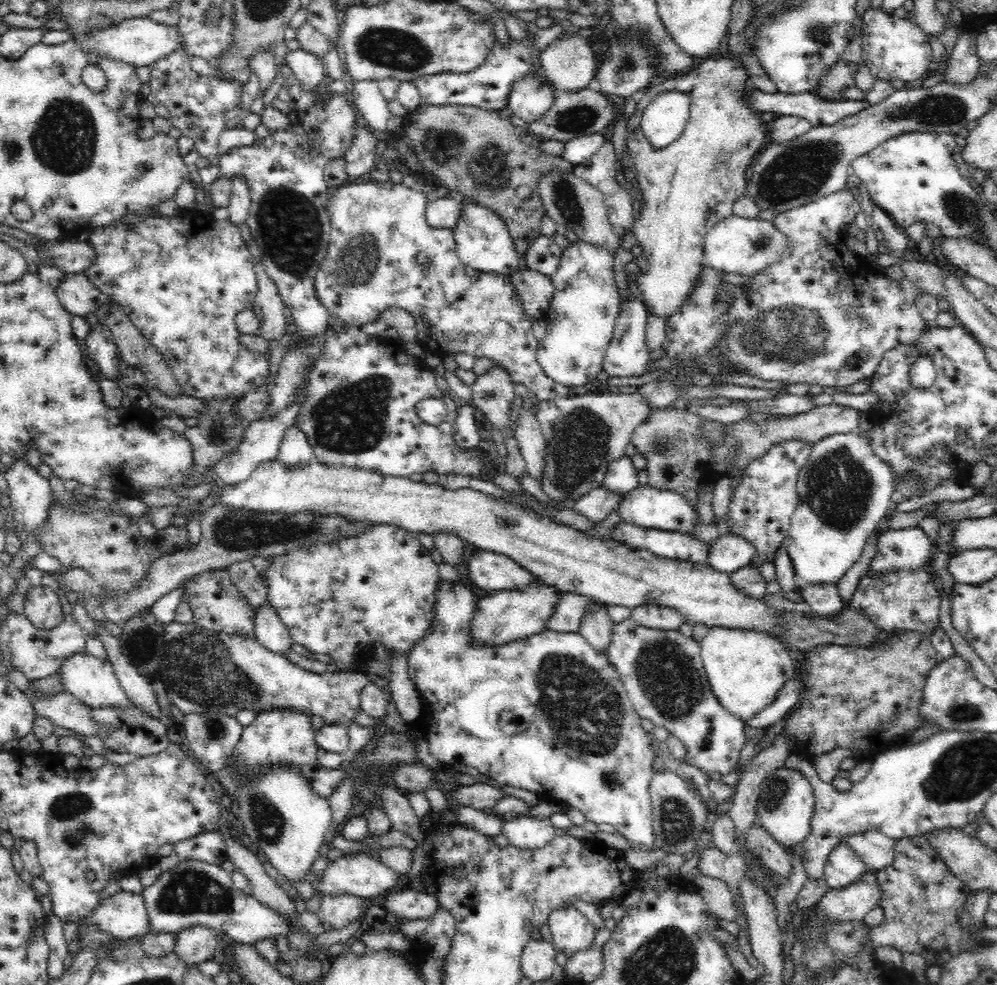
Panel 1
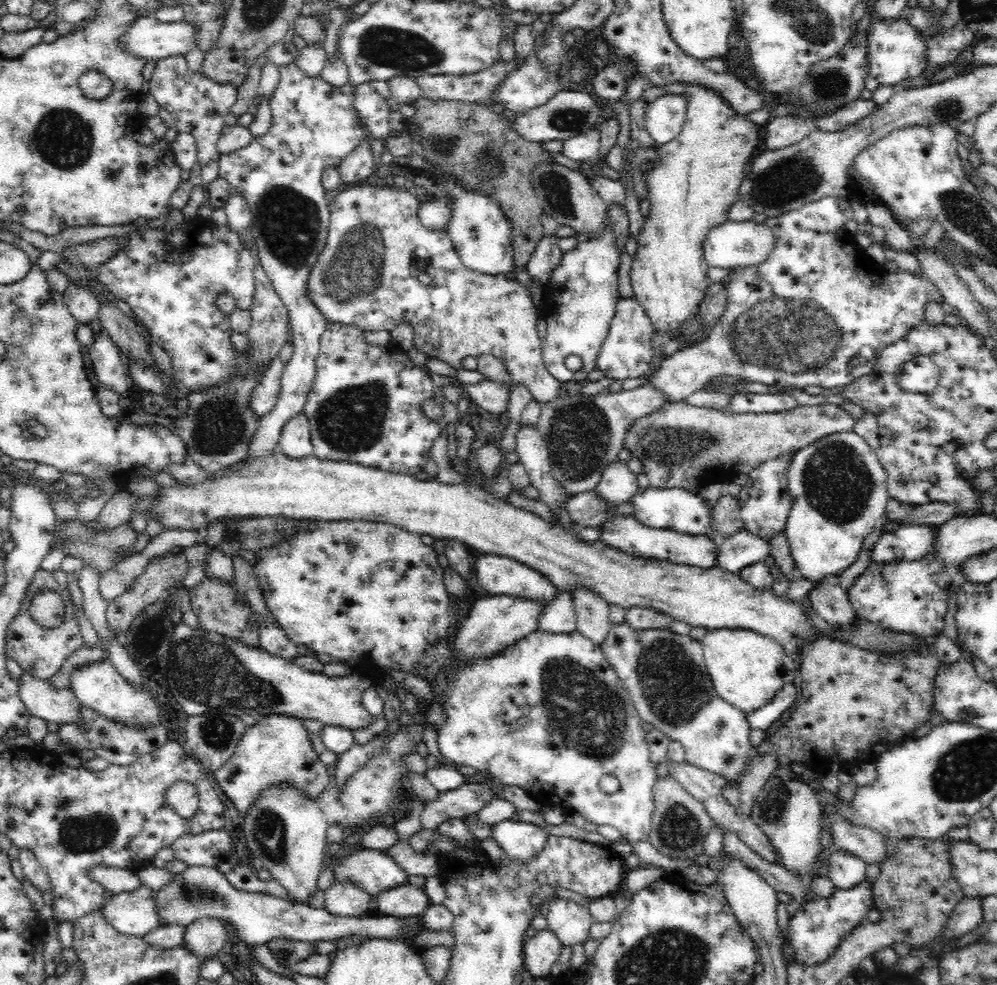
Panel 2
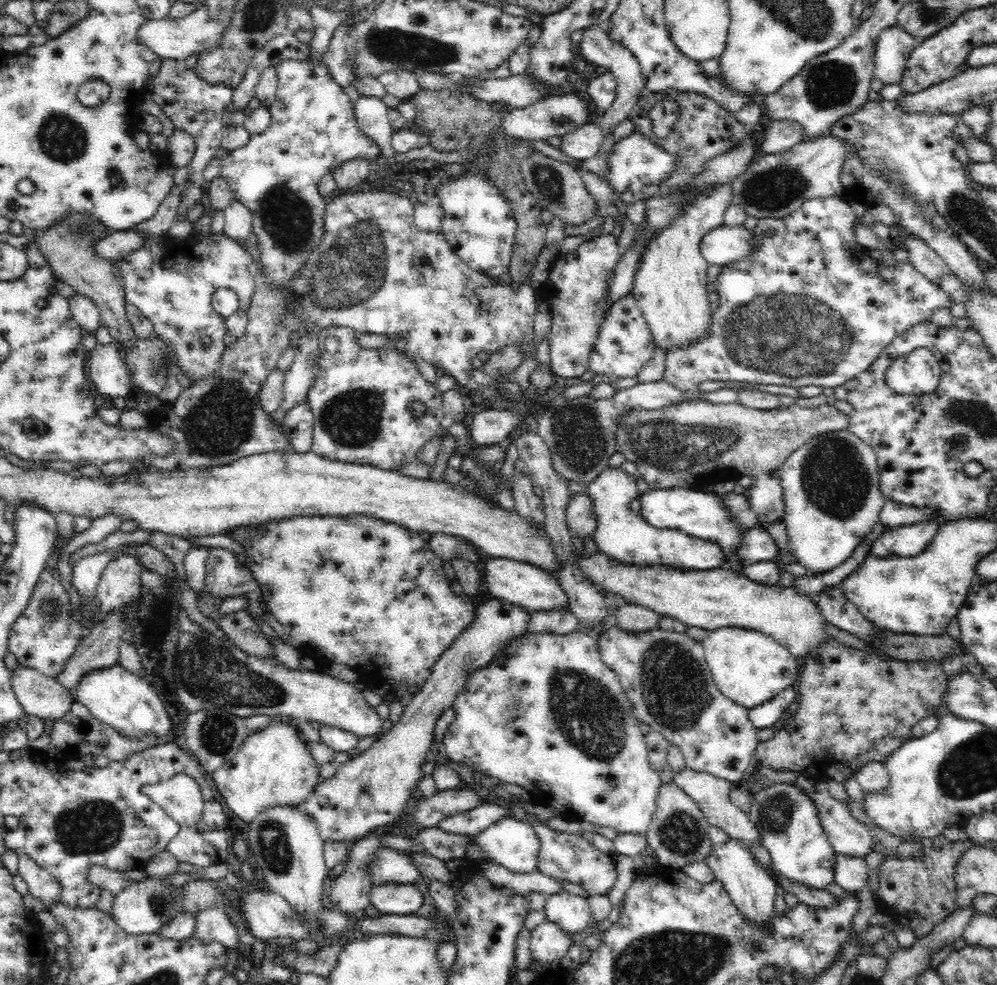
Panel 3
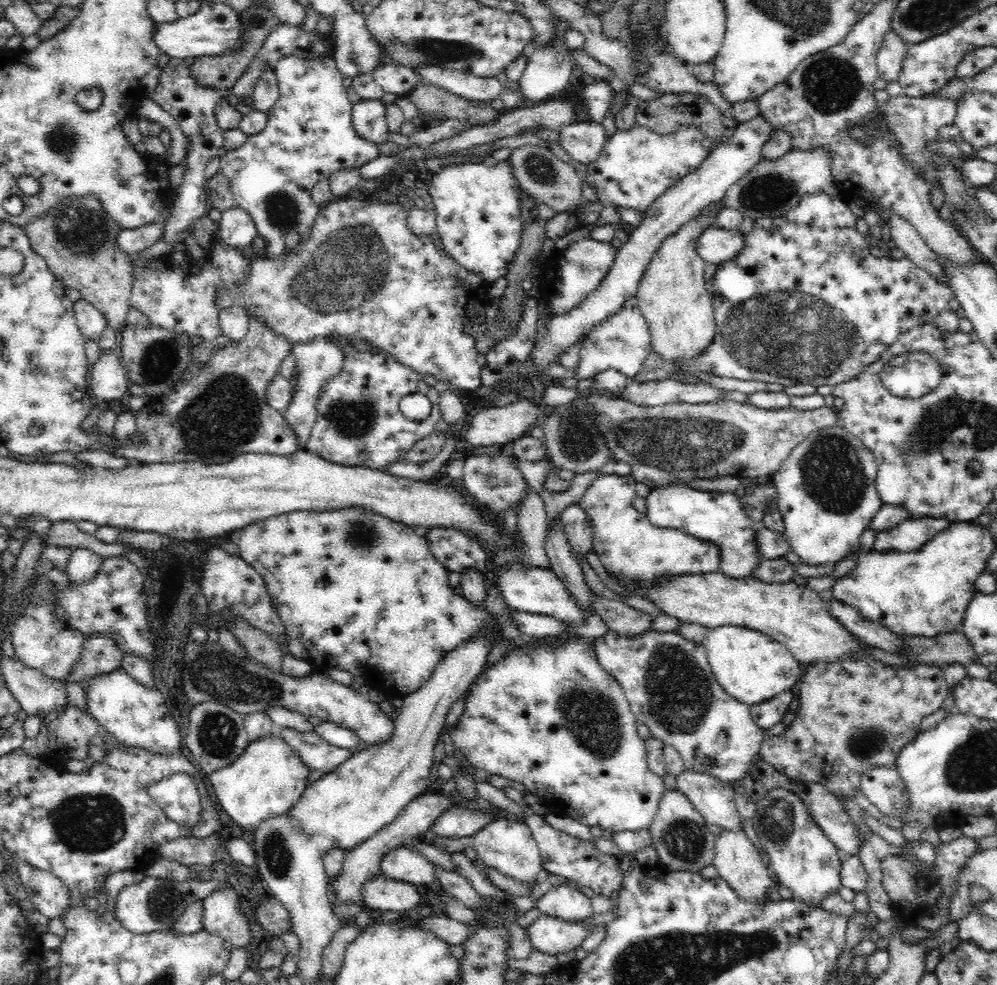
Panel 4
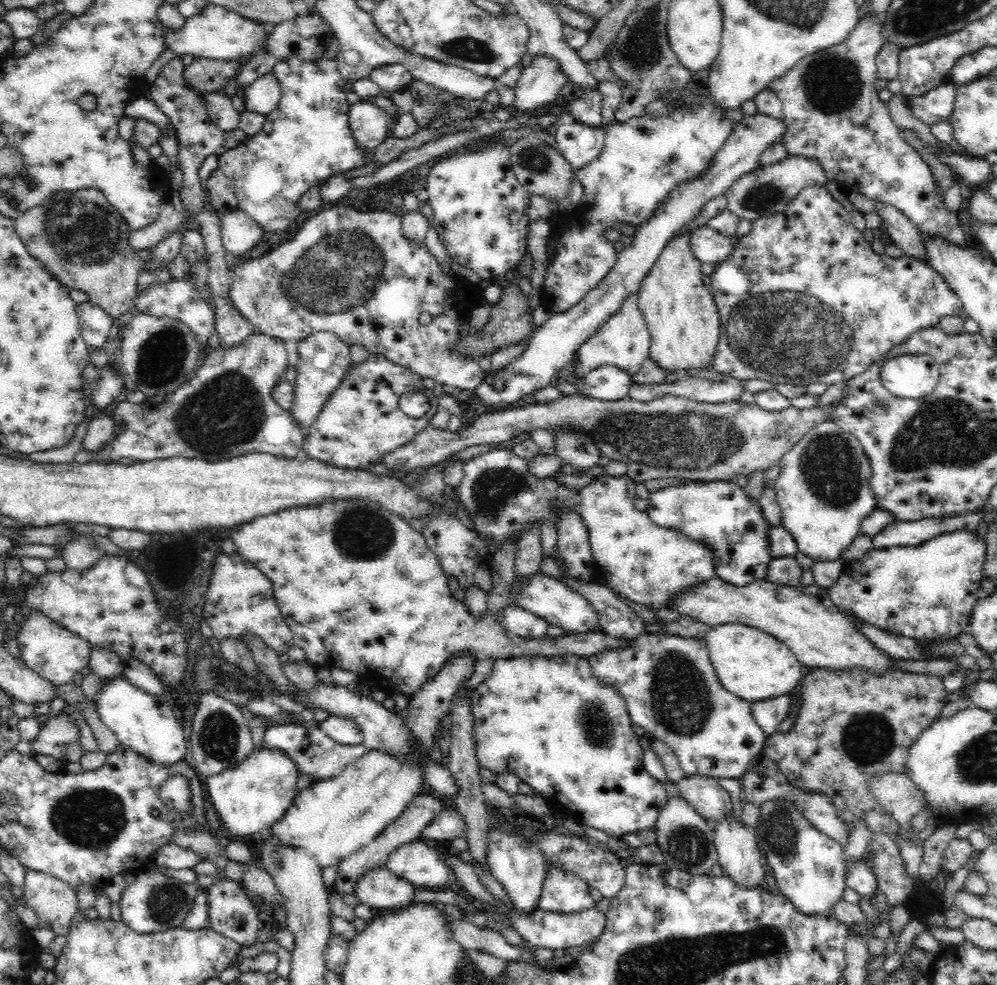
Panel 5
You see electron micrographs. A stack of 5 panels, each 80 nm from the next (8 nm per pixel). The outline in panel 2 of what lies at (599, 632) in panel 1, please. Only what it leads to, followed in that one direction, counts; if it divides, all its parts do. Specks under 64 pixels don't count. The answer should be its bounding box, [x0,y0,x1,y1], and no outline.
[572,588,614,646]

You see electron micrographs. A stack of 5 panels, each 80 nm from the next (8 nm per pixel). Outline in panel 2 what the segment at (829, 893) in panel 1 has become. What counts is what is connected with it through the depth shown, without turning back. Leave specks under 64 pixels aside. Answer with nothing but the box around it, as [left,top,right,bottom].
[788,878,874,966]

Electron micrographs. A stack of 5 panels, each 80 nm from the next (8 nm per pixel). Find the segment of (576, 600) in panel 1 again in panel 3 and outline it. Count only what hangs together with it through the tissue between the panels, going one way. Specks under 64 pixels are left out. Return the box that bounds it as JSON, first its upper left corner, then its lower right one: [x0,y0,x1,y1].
[527,608,579,635]

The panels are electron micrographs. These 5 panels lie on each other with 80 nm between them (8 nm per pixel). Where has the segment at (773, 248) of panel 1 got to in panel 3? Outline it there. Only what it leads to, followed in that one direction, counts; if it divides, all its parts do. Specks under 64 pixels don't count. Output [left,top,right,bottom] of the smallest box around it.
[700,226,754,266]

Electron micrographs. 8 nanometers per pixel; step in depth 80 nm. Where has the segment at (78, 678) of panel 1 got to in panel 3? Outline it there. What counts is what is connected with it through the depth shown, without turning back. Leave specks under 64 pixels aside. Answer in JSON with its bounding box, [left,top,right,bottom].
[74,664,175,742]

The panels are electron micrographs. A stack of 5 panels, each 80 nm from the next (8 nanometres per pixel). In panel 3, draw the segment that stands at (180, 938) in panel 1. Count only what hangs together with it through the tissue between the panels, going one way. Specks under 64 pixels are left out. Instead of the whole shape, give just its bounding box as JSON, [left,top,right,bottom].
[192,907,238,948]

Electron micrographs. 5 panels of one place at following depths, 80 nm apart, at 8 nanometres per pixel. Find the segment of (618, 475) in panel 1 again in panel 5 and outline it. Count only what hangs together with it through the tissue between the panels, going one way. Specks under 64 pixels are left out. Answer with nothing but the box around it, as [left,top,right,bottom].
[577,474,716,608]

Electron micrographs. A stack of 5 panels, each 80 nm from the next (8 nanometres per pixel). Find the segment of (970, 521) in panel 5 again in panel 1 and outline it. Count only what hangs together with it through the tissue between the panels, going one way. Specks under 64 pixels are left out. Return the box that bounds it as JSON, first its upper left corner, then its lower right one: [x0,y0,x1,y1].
[869,527,931,573]

